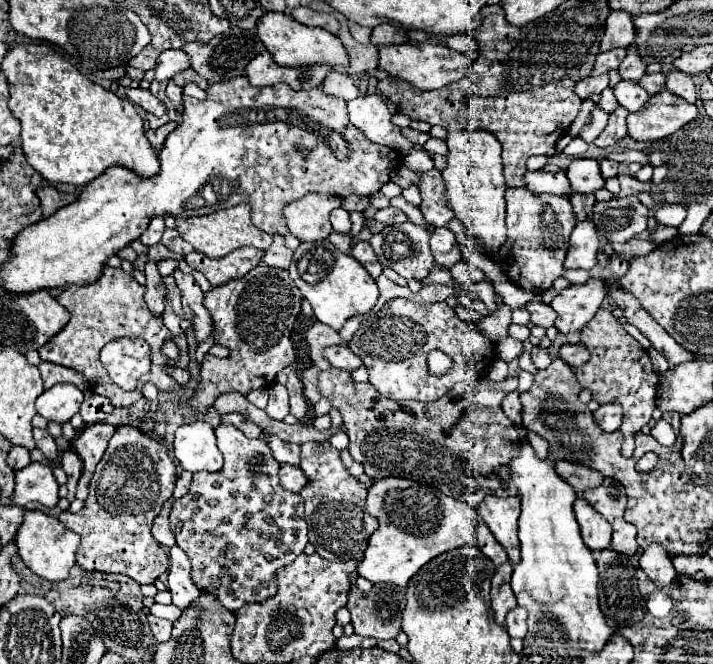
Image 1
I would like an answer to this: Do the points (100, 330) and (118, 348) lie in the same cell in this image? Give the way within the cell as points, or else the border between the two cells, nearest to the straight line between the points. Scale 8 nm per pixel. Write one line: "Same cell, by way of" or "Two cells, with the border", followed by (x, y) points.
Two cells, with the border (143, 336), (120, 336), (109, 341), (100, 350), (100, 360), (103, 367), (107, 370), (111, 381), (121, 388)

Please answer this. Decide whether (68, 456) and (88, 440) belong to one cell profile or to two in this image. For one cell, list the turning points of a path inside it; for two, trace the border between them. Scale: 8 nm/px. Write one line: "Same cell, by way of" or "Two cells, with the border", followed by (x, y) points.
Two cells, with the border (72, 449), (75, 453), (77, 453), (77, 455), (79, 455), (81, 461), (83, 462), (81, 478), (79, 479), (76, 488), (76, 498)

